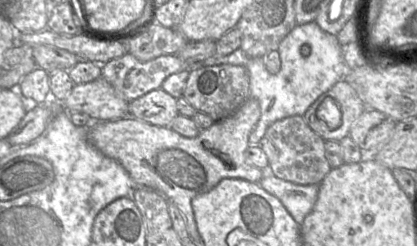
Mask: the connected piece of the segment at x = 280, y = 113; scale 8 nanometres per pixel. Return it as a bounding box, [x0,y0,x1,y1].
[197,21,348,146]

